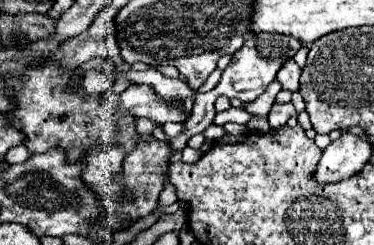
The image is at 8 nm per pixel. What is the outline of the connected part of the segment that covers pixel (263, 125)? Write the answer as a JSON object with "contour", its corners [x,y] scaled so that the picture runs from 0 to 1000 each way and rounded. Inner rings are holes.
{"contour":[[[674,473],[660,518],[676,543],[714,543],[725,527],[714,473]]]}

